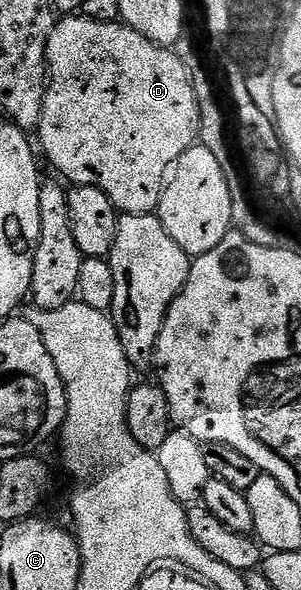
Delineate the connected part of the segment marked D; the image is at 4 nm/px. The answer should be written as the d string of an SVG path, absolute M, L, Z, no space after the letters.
M64 16L57 21L54 32L50 32L50 40L48 41L48 61L46 63L46 78L47 86L44 91L44 103L42 104L42 116L40 117L40 124L38 127L38 135L40 134L40 146L39 149L42 151L44 149L44 154L48 157L48 162L61 174L59 177L61 179L69 178L69 183L72 186L93 186L98 188L102 192L106 192L106 196L110 199L116 206L117 211L126 214L150 214L153 213L160 205L160 193L164 191L164 183L169 177L170 171L173 166L176 165L176 161L182 156L182 152L186 152L191 148L191 146L197 145L200 136L200 109L198 108L198 100L196 99L196 93L192 87L192 77L189 74L188 69L183 66L182 60L175 55L172 48L166 46L159 46L154 44L150 40L146 40L146 36L142 36L138 32L134 32L130 27L125 26L123 22L99 22L98 20L90 20L83 16Z

